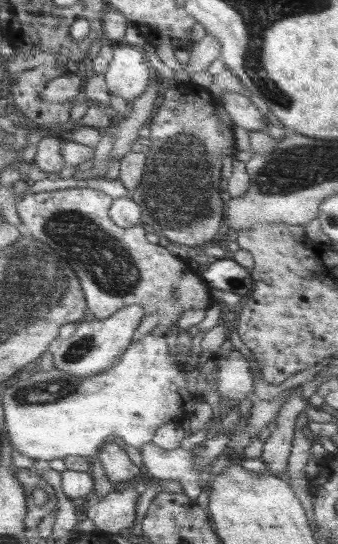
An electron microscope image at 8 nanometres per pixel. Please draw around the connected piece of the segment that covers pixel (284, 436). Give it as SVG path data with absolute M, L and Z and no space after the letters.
M293 390L287 400L279 408L279 416L274 419L277 427L269 432L269 437L264 442L261 459L266 464L265 472L276 473L287 467L295 434L297 415L307 407L307 398L301 392Z

